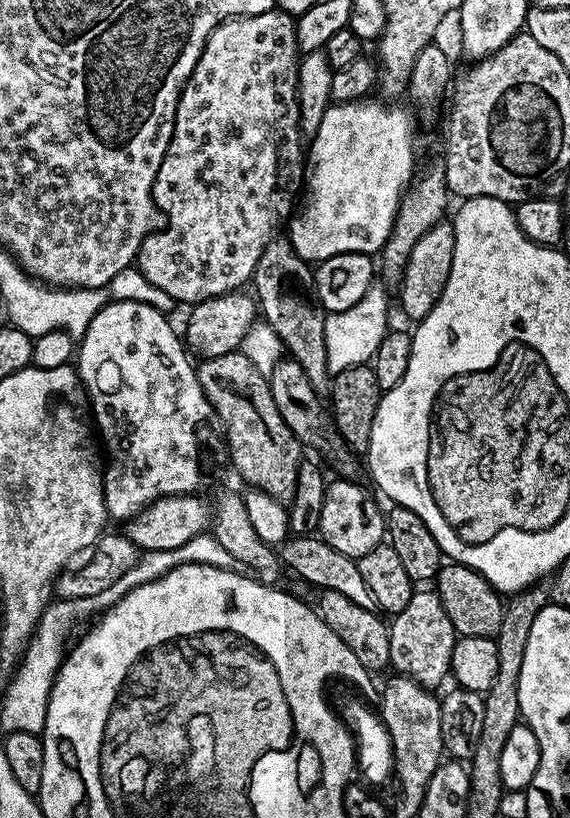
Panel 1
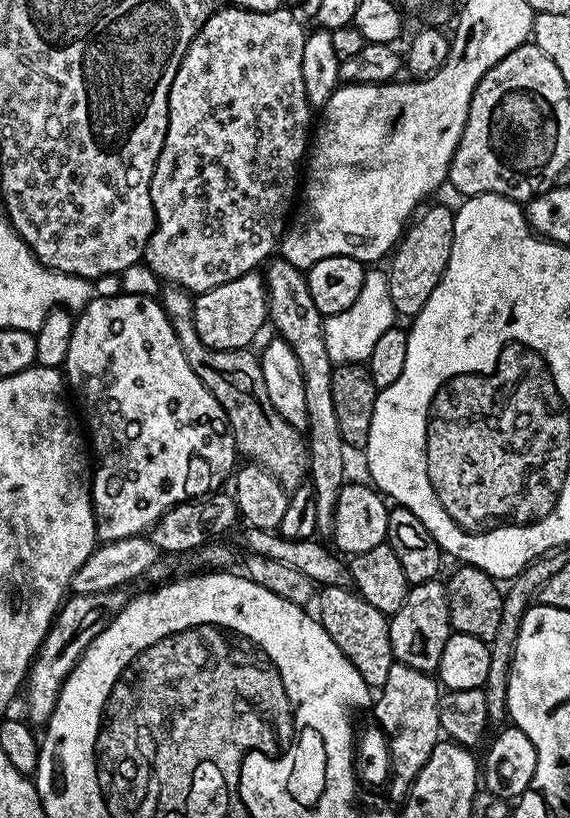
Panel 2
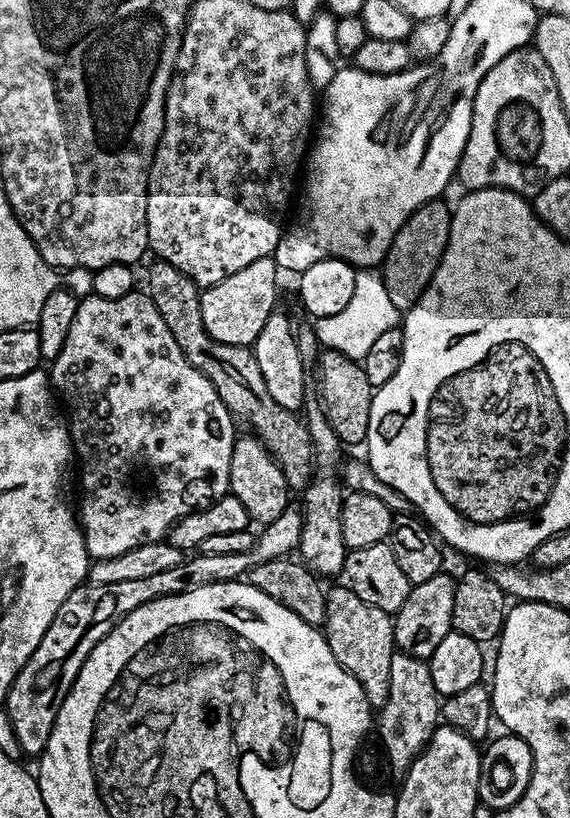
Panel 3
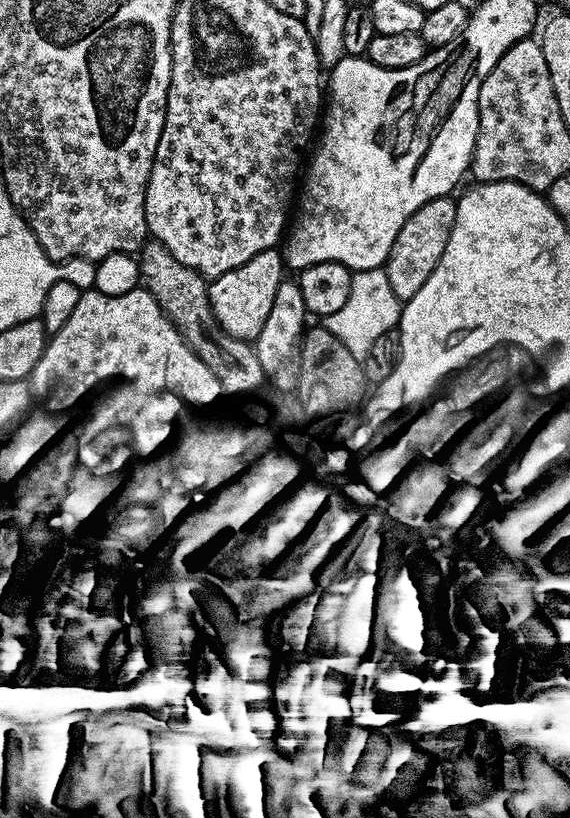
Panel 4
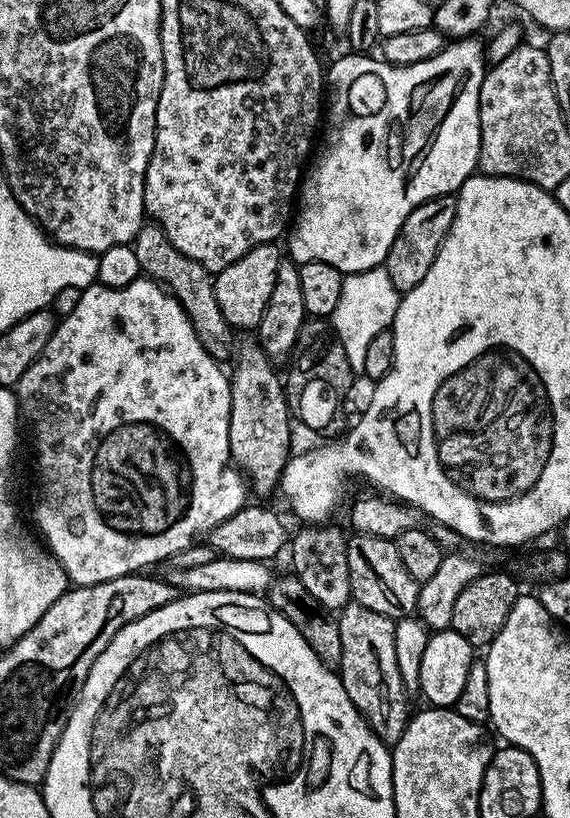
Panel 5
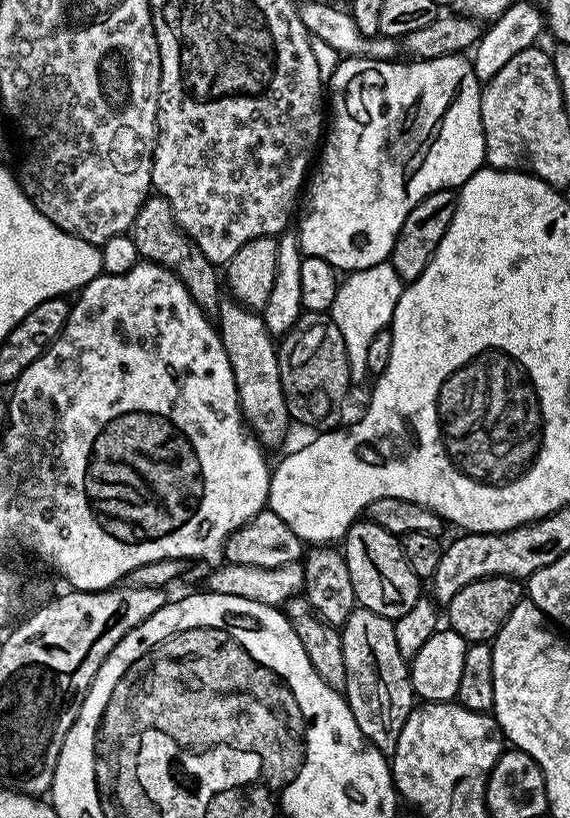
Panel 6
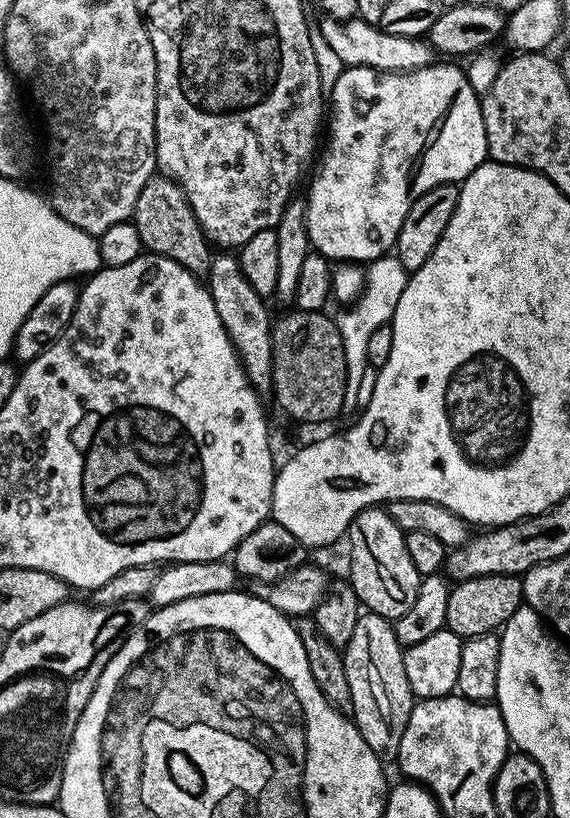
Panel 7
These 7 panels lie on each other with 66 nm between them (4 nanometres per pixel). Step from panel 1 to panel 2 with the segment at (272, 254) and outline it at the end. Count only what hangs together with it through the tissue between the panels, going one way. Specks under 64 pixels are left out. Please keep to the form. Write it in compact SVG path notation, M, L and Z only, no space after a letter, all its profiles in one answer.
M272 258L267 261L266 269L263 273L264 286L268 289L268 320L270 324L276 327L275 335L286 342L286 346L290 346L290 350L294 350L294 358L298 358L298 366L302 366L302 382L306 382L306 414L308 415L308 426L306 429L306 443L308 445L308 470L310 473L310 483L314 490L314 498L316 499L316 505L318 506L318 516L316 526L321 533L326 534L333 531L333 520L335 518L335 506L336 500L339 498L340 488L346 483L346 477L344 477L344 452L346 453L346 445L342 434L340 433L340 427L338 426L338 414L334 414L334 394L332 393L332 374L334 371L334 365L330 354L326 350L326 338L324 337L324 322L325 317L320 315L318 306L314 306L314 298L310 298L310 286L308 285L307 275L301 269L290 266L290 262L286 262L282 258Z

